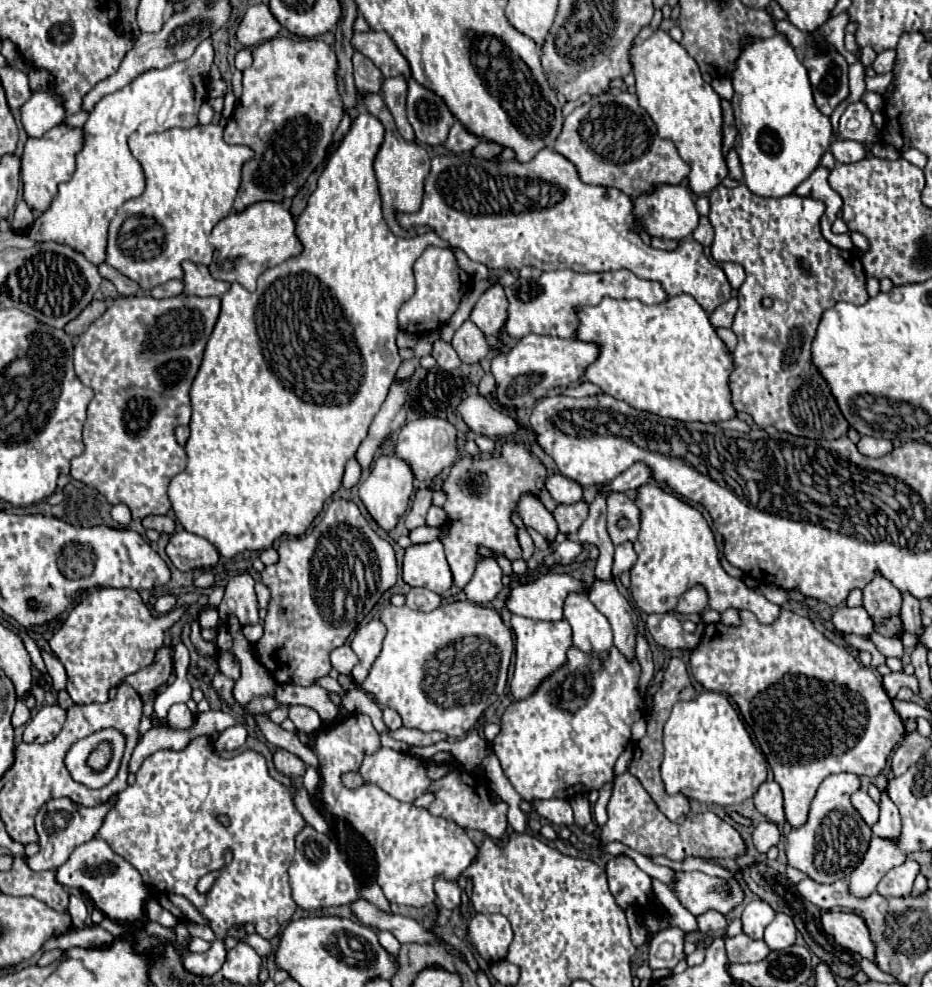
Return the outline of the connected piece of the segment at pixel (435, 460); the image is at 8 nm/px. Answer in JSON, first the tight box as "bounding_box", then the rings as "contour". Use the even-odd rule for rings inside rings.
{"bounding_box":[395,417,457,483],"contour":[[[421,417],[401,427],[397,443],[395,443],[395,457],[403,459],[409,465],[417,481],[431,483],[435,475],[439,475],[445,467],[451,467],[455,463],[457,459],[455,439],[457,439],[457,431],[449,421],[439,417]]]}

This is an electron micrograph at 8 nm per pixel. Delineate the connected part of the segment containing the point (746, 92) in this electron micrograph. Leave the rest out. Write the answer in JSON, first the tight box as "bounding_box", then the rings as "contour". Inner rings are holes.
{"bounding_box":[733,35,833,197],"contour":[[[783,35],[743,41],[743,53],[733,73],[733,111],[737,129],[737,155],[743,181],[759,197],[785,197],[803,183],[831,145],[833,129],[813,101],[805,65]]]}

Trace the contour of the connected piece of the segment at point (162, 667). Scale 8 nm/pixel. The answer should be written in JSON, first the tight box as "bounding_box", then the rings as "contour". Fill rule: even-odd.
{"bounding_box":[125,647,173,695],"contour":[[[161,647],[155,655],[155,661],[149,667],[125,677],[125,683],[129,683],[139,695],[143,695],[147,691],[161,687],[169,679],[171,673],[173,673],[171,651],[167,647]]]}

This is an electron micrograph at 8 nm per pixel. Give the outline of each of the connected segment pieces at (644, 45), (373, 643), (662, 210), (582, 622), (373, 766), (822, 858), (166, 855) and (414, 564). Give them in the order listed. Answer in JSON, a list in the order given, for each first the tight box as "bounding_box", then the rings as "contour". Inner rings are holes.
[{"bounding_box":[629,29,729,195],"contour":[[[657,29],[649,39],[635,41],[629,49],[639,105],[649,113],[663,139],[675,143],[689,163],[689,187],[695,195],[709,195],[729,175],[721,153],[721,97],[703,81],[693,57],[667,31]]]},{"bounding_box":[351,619,385,685],"contour":[[[371,619],[367,625],[359,627],[359,631],[355,633],[355,637],[351,641],[351,649],[357,653],[359,663],[353,669],[351,677],[357,685],[361,685],[365,681],[371,665],[379,657],[383,637],[385,637],[385,625],[379,619]]]},{"bounding_box":[635,185,699,241],"contour":[[[663,185],[659,189],[653,191],[653,197],[643,197],[639,201],[635,201],[635,217],[637,223],[641,223],[649,235],[655,237],[663,237],[663,239],[675,239],[681,241],[685,237],[689,237],[699,223],[699,213],[695,209],[695,195],[689,191],[689,187],[683,185]]]},{"bounding_box":[565,593,613,657],"contour":[[[571,593],[565,599],[565,619],[573,627],[573,643],[583,653],[607,657],[613,647],[613,633],[609,621],[589,601],[585,593]]]},{"bounding_box":[359,749,431,803],"contour":[[[381,749],[375,755],[367,755],[359,773],[365,781],[379,785],[395,799],[407,803],[413,803],[431,785],[427,765],[419,757],[393,749]]]},{"bounding_box":[785,773,871,883],"contour":[[[853,773],[829,775],[817,789],[817,795],[811,801],[809,819],[799,829],[791,829],[787,835],[785,855],[787,863],[799,871],[803,871],[809,879],[817,883],[835,883],[847,881],[853,869],[863,861],[869,841],[871,829],[865,825],[861,815],[851,805],[851,795],[859,789],[859,777]]]},{"bounding_box":[97,737,307,941],"contour":[[[197,737],[179,753],[157,751],[147,757],[137,771],[137,781],[115,797],[115,805],[103,817],[103,825],[97,835],[141,873],[143,883],[149,889],[183,895],[187,901],[191,901],[209,921],[215,937],[227,935],[227,931],[235,925],[243,927],[253,923],[255,931],[269,941],[297,911],[297,905],[291,897],[287,867],[293,861],[295,835],[307,823],[293,805],[291,789],[269,775],[267,761],[261,753],[245,751],[233,759],[223,759],[209,749],[209,743],[211,741],[207,737]],[[223,815],[229,819],[229,825],[221,823]],[[197,849],[209,849],[213,857],[213,869],[219,871],[219,877],[209,893],[197,891],[197,881],[207,873],[207,869],[199,871],[189,865],[189,855]],[[225,851],[233,853],[229,867],[223,863]]]},{"bounding_box":[403,541,453,595],"contour":[[[441,541],[411,545],[405,549],[403,579],[411,587],[425,587],[439,595],[453,587],[453,575]]]}]

